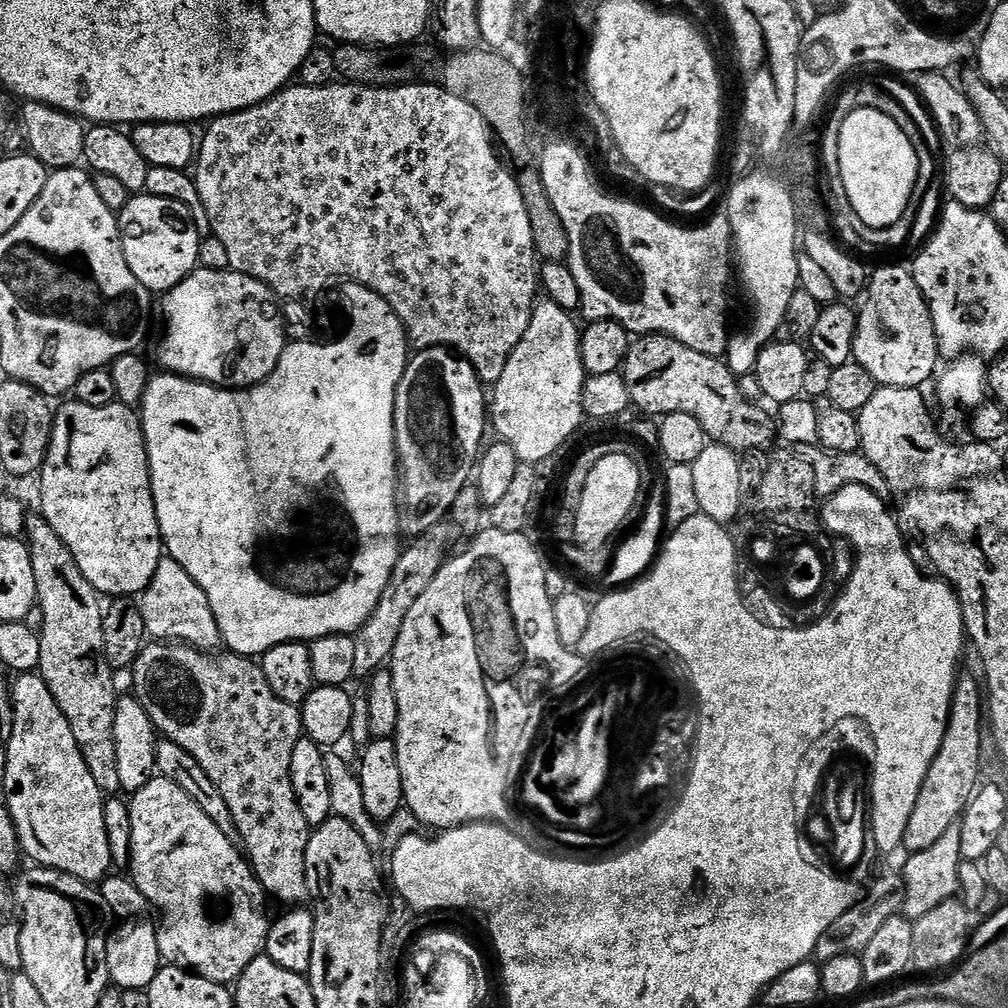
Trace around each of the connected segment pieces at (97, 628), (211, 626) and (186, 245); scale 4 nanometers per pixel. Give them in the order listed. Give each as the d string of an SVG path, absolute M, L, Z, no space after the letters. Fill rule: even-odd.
M69 559L68 568L44 568L38 566L34 570L34 582L36 583L36 599L38 601L38 616L44 619L44 625L39 625L40 633L40 667L38 673L49 687L50 694L58 704L58 709L70 722L70 728L74 731L75 741L79 744L79 752L83 761L87 764L94 777L98 788L105 795L112 796L121 791L121 783L118 773L118 756L114 748L114 714L118 691L112 681L114 671L104 660L103 648L103 618L105 613L100 610L101 593L78 570L78 562Z
M165 558L158 562L158 570L154 570L154 578L139 597L138 605L141 616L145 619L147 635L153 641L179 642L201 650L216 650L221 647L218 622L214 618L214 610L210 610L206 594L198 582L194 582L194 578L190 578L190 574L178 566L176 560Z
M136 194L118 213L122 254L126 254L126 266L134 273L134 278L142 282L153 294L166 294L177 288L200 263L200 241L202 234L190 218L190 210L182 202L166 198Z

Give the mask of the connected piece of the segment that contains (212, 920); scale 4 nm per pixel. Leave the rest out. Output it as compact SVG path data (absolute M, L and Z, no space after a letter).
M161 774L131 797L128 808L133 830L130 876L138 890L142 890L145 901L161 912L156 930L161 957L169 965L186 968L225 986L231 985L240 979L246 966L265 951L268 942L270 915L264 905L266 893L251 863L182 786Z

